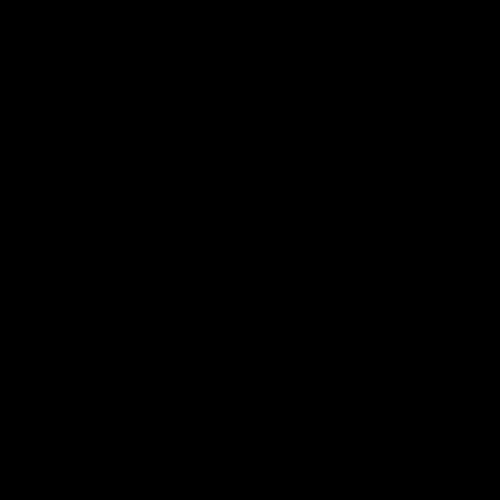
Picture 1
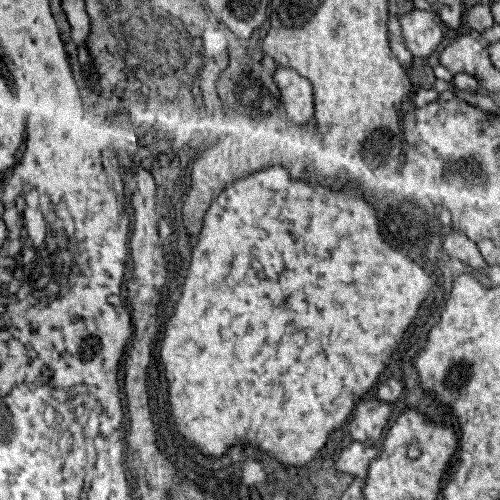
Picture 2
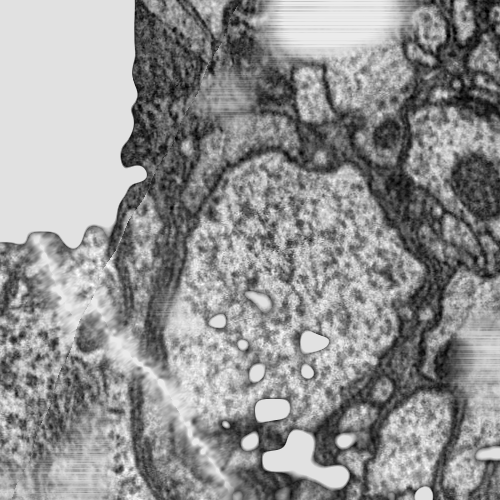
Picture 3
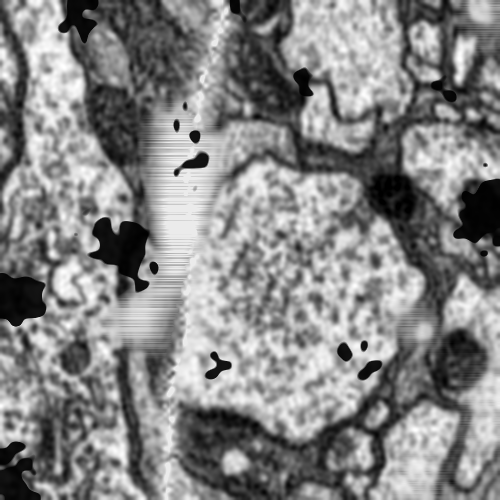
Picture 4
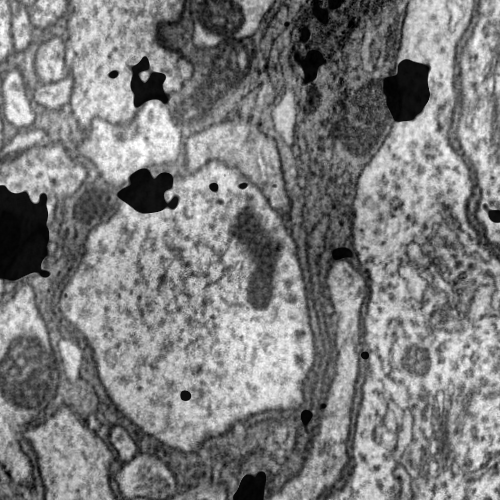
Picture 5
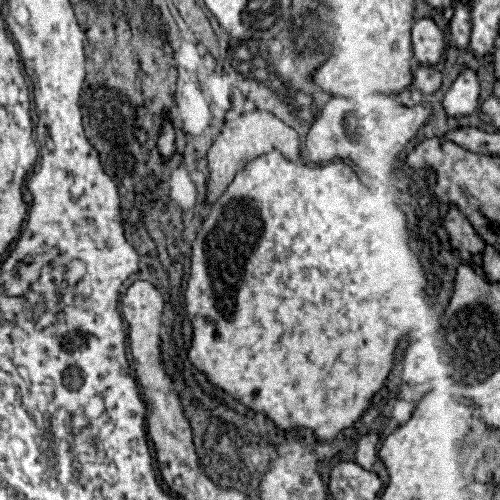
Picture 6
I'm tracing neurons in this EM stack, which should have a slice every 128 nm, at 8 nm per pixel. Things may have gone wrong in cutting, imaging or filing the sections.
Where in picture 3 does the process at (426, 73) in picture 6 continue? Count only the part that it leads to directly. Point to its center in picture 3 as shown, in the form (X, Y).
(417, 56)

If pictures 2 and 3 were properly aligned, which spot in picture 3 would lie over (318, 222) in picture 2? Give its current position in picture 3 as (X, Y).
(313, 214)

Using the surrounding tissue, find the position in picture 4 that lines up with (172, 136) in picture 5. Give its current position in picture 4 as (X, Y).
(311, 121)

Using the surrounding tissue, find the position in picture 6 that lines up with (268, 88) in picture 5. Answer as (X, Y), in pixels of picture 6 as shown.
(213, 89)

